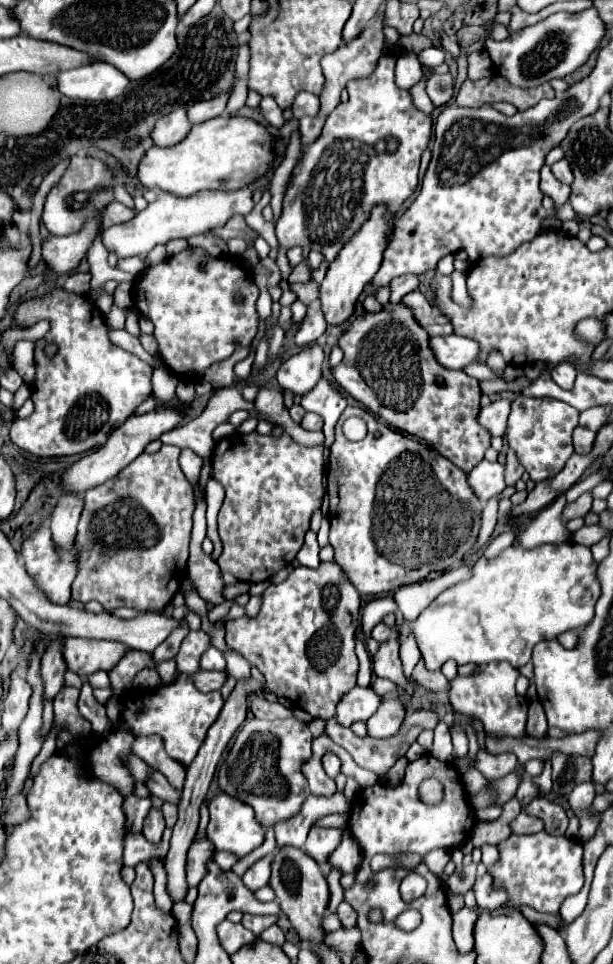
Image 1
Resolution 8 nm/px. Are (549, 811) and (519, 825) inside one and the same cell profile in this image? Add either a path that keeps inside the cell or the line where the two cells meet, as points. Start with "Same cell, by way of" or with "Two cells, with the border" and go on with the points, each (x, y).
Two cells, with the border (524, 809), (524, 811), (527, 812), (527, 814), (530, 814), (535, 818), (540, 818), (544, 822), (544, 831)

